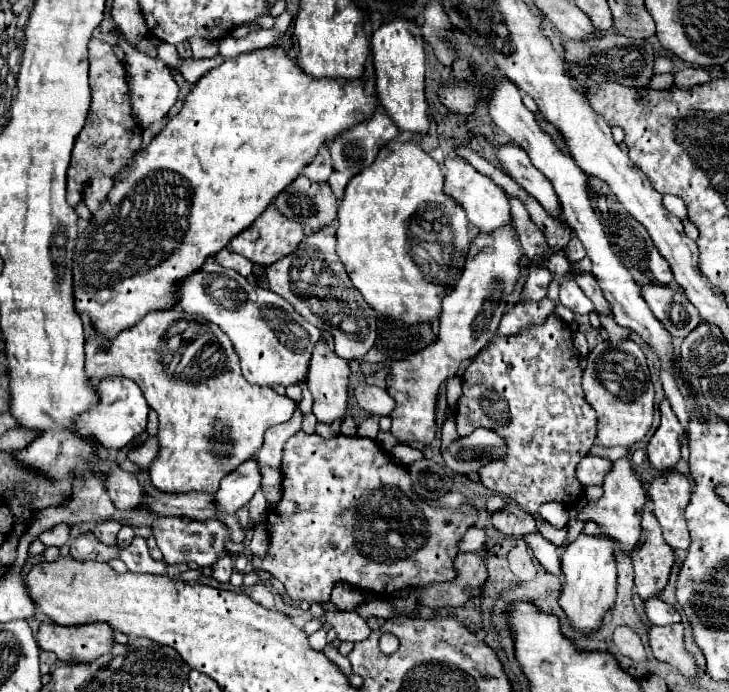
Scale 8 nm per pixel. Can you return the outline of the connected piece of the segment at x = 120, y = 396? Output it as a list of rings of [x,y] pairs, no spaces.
[[[128,378],[100,380],[96,386],[96,394],[98,406],[88,410],[86,414],[80,414],[72,424],[72,432],[76,432],[76,436],[82,436],[84,440],[94,440],[102,448],[120,450],[146,430],[150,408],[148,402],[144,400],[144,394],[132,380]]]

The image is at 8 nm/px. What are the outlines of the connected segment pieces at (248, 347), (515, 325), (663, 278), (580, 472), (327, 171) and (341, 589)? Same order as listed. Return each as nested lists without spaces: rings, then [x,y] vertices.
[[[198,270],[186,278],[178,286],[178,292],[184,312],[200,314],[228,334],[248,382],[258,386],[292,386],[308,380],[308,364],[312,348],[320,340],[320,330],[306,322],[282,296],[254,286],[242,276],[234,280],[224,274],[208,274],[206,270]]]
[[[548,298],[540,302],[520,302],[502,318],[498,336],[516,336],[528,326],[544,324],[550,314],[554,314],[554,302]]]
[[[652,250],[652,252],[650,252],[648,270],[650,270],[650,274],[652,274],[660,284],[672,284],[672,280],[674,280],[674,276],[672,276],[666,260],[660,258],[660,252],[658,252],[658,250]]]
[[[584,456],[576,468],[576,476],[582,482],[582,486],[590,484],[602,484],[604,476],[612,470],[612,460],[602,458],[602,456]]]
[[[322,144],[316,158],[304,168],[302,172],[304,176],[308,176],[310,180],[316,180],[316,182],[326,182],[328,176],[332,174],[332,164],[330,164],[330,152],[328,152],[328,146]]]
[[[340,584],[338,588],[332,590],[332,598],[330,602],[338,608],[338,610],[354,610],[358,608],[360,604],[364,604],[364,596],[360,590],[348,586],[348,584]]]

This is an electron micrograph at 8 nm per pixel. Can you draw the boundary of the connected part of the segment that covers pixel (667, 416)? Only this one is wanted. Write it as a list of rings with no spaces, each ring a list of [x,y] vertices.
[[[662,400],[660,414],[662,414],[662,420],[660,420],[658,430],[648,442],[646,456],[648,456],[650,466],[658,470],[660,476],[664,476],[670,470],[674,470],[676,464],[680,462],[680,444],[682,444],[684,432],[668,400]]]

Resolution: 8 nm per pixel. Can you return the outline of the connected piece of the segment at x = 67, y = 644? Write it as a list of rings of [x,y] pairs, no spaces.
[[[42,622],[38,628],[38,646],[54,652],[62,662],[88,662],[104,652],[110,652],[114,638],[108,624],[84,624],[64,628],[52,622]]]

